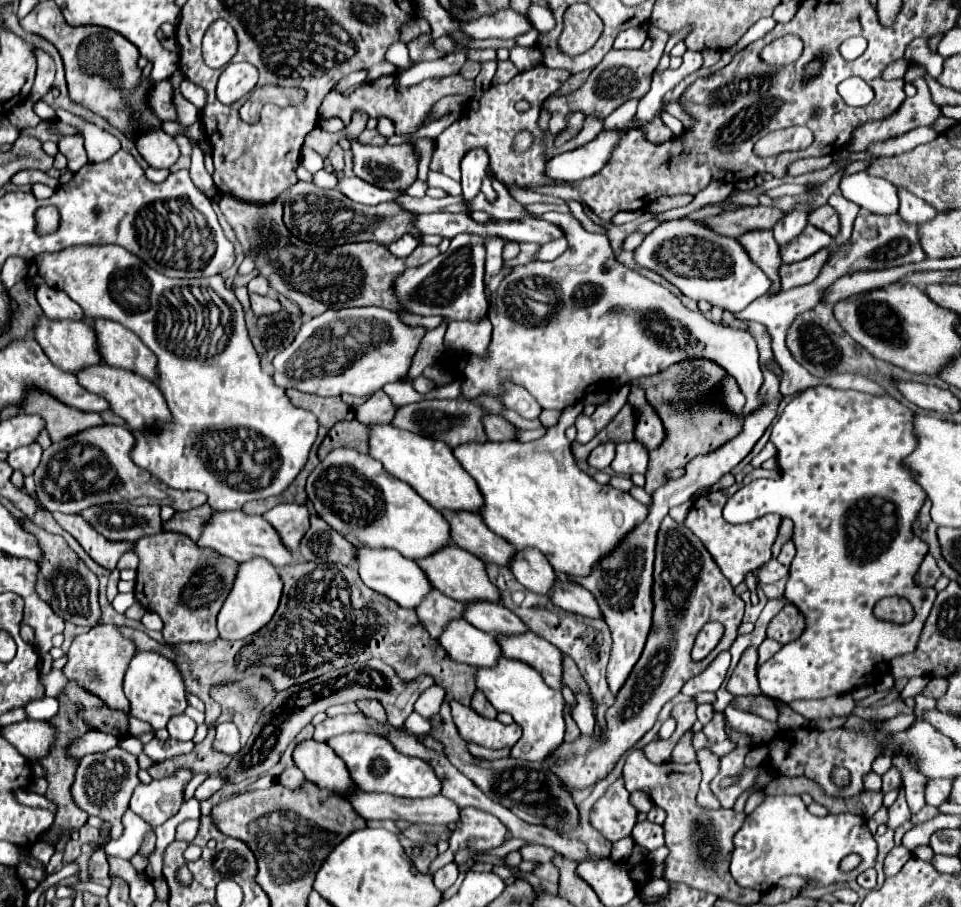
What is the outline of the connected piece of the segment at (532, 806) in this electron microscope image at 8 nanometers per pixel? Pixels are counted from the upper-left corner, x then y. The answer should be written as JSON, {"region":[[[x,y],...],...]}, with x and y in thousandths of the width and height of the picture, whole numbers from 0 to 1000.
{"region":[[[465,774],[459,776],[459,798],[451,800],[448,811],[453,811],[455,816],[461,816],[463,825],[465,825],[465,836],[467,840],[480,851],[484,853],[488,860],[492,860],[501,873],[505,873],[507,878],[511,878],[511,882],[523,886],[525,891],[540,891],[553,900],[559,900],[565,904],[565,908],[582,920],[594,920],[598,913],[602,913],[602,895],[598,889],[598,882],[594,878],[594,873],[590,871],[590,867],[573,851],[569,849],[565,842],[557,842],[557,840],[548,840],[548,838],[532,838],[532,836],[521,836],[521,838],[498,838],[492,836],[486,827],[484,816],[478,811],[476,800],[471,796],[469,789],[469,781]]]}

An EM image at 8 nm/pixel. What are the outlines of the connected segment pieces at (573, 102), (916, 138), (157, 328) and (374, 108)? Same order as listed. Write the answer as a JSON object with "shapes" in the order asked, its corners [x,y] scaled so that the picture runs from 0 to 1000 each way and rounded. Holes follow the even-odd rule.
{"shapes":[[[[684,31],[684,40],[682,40],[682,46],[680,46],[680,53],[675,57],[671,55],[636,55],[632,57],[632,62],[623,68],[623,73],[615,79],[615,84],[611,86],[611,90],[607,93],[607,97],[602,97],[600,101],[596,101],[594,106],[586,106],[586,108],[578,108],[578,106],[571,106],[567,110],[565,117],[569,117],[573,121],[573,135],[571,135],[571,143],[573,148],[578,150],[580,146],[584,146],[588,141],[588,126],[590,123],[609,123],[611,128],[613,126],[621,126],[623,130],[630,130],[634,128],[642,117],[646,117],[650,110],[655,108],[667,108],[673,104],[673,97],[677,93],[677,79],[682,77],[686,64],[688,64],[688,57],[684,62],[684,55],[686,53],[692,53],[692,46],[694,46],[696,37],[686,33]]],[[[956,139],[956,141],[950,141],[946,143],[944,148],[940,150],[933,150],[933,152],[927,152],[923,157],[915,157],[911,161],[904,163],[906,170],[911,172],[927,172],[927,170],[940,170],[960,157],[967,157],[975,150],[975,146],[971,141],[965,141],[965,139]]],[[[72,271],[70,276],[57,278],[57,280],[45,280],[39,282],[30,290],[28,308],[34,314],[43,312],[51,313],[56,318],[63,318],[70,322],[88,344],[91,353],[118,353],[140,366],[147,377],[161,388],[163,393],[163,406],[165,406],[165,430],[170,432],[176,452],[180,456],[178,472],[172,467],[163,479],[159,476],[138,476],[143,483],[140,496],[136,498],[136,505],[140,505],[140,512],[145,512],[149,518],[157,520],[165,531],[170,531],[176,538],[182,540],[205,540],[215,545],[215,553],[224,562],[251,562],[257,551],[270,551],[288,547],[290,542],[299,540],[301,534],[307,529],[307,525],[317,514],[322,498],[326,494],[326,487],[330,483],[332,465],[328,459],[315,450],[307,450],[303,441],[297,437],[297,430],[284,423],[284,417],[272,408],[270,393],[259,375],[253,340],[240,318],[234,315],[234,309],[230,304],[220,307],[174,307],[165,300],[161,300],[157,293],[153,293],[145,282],[136,280],[134,276],[126,271]],[[209,377],[234,377],[234,384],[230,388],[220,388],[209,399]],[[232,479],[245,481],[253,490],[255,503],[261,503],[261,514],[257,514],[257,523],[251,527],[247,525],[245,514],[232,514],[230,509],[230,494],[232,494]],[[215,483],[224,485],[224,496],[228,494],[228,501],[215,501],[213,487],[220,487]]],[[[465,84],[465,86],[457,86],[457,88],[455,86],[446,86],[446,88],[440,88],[438,93],[428,95],[428,97],[413,97],[411,101],[407,101],[405,86],[399,86],[399,88],[390,88],[390,90],[384,90],[384,93],[376,95],[376,97],[371,97],[363,106],[357,106],[355,101],[344,99],[340,104],[340,108],[336,110],[336,115],[334,115],[332,126],[338,128],[338,130],[351,128],[360,138],[365,135],[365,128],[369,123],[380,123],[384,130],[401,128],[401,130],[405,130],[411,137],[411,148],[413,150],[428,152],[440,139],[440,135],[444,130],[444,123],[448,123],[453,110],[459,110],[465,104],[482,104],[482,106],[490,108],[492,106],[492,95],[482,84]]]]}

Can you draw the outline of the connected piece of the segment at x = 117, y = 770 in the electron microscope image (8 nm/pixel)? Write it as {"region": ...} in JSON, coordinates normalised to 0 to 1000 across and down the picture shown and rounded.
{"region":[[[120,822],[111,829],[91,831],[84,836],[84,842],[80,847],[80,856],[74,867],[76,882],[82,886],[82,891],[91,893],[93,900],[103,900],[107,906],[113,906],[118,926],[122,926],[126,922],[126,917],[128,917],[126,900],[134,891],[134,882],[138,878],[138,871],[147,864],[143,851],[145,851],[143,834],[128,827],[126,822]]]}

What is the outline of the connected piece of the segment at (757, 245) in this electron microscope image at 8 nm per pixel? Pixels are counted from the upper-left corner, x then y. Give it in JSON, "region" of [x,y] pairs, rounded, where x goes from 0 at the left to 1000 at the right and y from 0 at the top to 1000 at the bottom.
{"region":[[[802,254],[777,256],[777,258],[769,260],[767,265],[773,269],[773,273],[777,273],[777,280],[781,282],[781,287],[786,287],[786,291],[790,291],[790,295],[802,309],[802,318],[800,318],[798,324],[811,322],[813,320],[811,293],[815,289],[813,289],[813,282],[811,282],[811,271],[802,262]]]}

